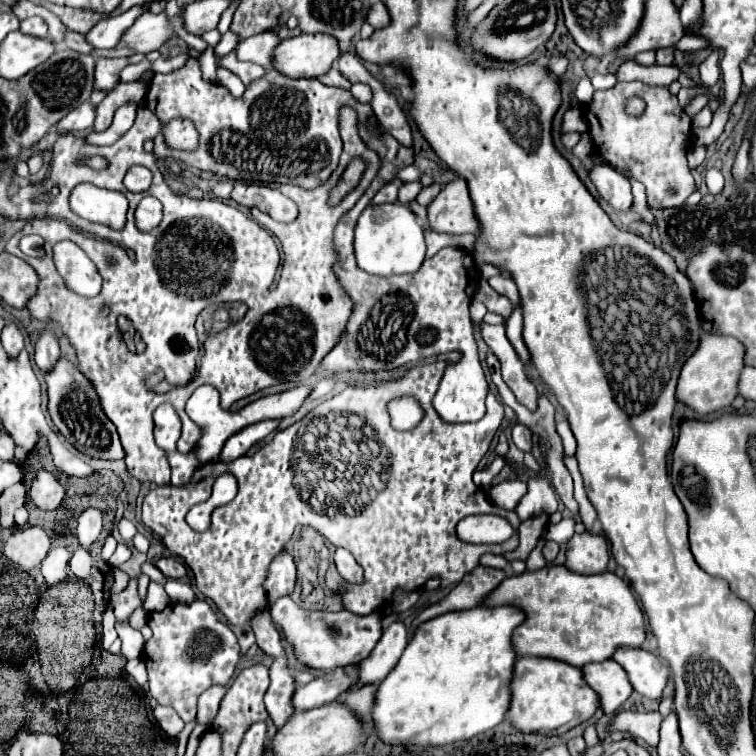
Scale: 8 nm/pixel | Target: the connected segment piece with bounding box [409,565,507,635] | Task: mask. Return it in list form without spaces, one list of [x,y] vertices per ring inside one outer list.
[[[479,565],[477,569],[467,573],[461,579],[461,583],[457,583],[443,601],[439,601],[437,605],[431,605],[419,617],[415,617],[415,621],[409,627],[409,635],[413,635],[415,629],[421,623],[425,623],[427,619],[431,619],[431,617],[437,617],[437,615],[443,615],[443,613],[449,613],[449,611],[461,611],[461,609],[479,607],[499,587],[499,583],[505,577],[507,575],[501,569]]]

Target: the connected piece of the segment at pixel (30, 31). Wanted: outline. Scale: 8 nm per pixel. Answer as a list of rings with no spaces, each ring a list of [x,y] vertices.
[[[29,17],[21,21],[21,31],[27,35],[37,35],[37,37],[49,37],[47,33],[47,23],[41,17]]]

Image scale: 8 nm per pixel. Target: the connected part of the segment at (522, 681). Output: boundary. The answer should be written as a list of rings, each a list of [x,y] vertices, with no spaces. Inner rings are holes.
[[[521,657],[515,665],[515,677],[511,681],[511,707],[509,707],[509,719],[511,723],[521,729],[523,733],[543,733],[543,735],[563,735],[569,729],[577,727],[579,723],[591,719],[595,711],[599,709],[599,697],[585,685],[583,673],[579,667],[569,665],[559,659],[549,657]]]

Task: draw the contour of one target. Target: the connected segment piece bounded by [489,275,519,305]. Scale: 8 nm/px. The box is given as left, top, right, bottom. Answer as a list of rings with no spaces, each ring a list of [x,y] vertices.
[[[497,275],[497,277],[491,277],[491,279],[489,279],[489,285],[491,285],[497,293],[507,295],[507,297],[513,301],[513,305],[517,303],[517,299],[519,299],[519,291],[517,291],[513,279],[503,277],[503,275]]]

